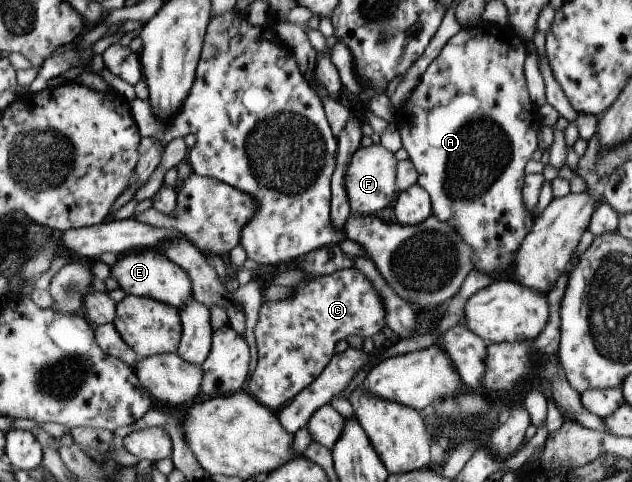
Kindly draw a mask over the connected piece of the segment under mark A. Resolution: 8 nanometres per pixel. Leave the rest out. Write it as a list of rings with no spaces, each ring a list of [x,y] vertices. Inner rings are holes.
[[[478,22],[461,28],[427,67],[406,102],[396,109],[394,118],[402,147],[417,170],[416,183],[430,195],[432,214],[455,227],[459,237],[473,251],[474,269],[483,273],[508,273],[534,222],[532,212],[527,211],[523,203],[521,189],[526,176],[525,165],[538,149],[538,128],[542,122],[525,79],[523,65],[527,54],[525,39],[514,33],[510,24],[500,27]]]

